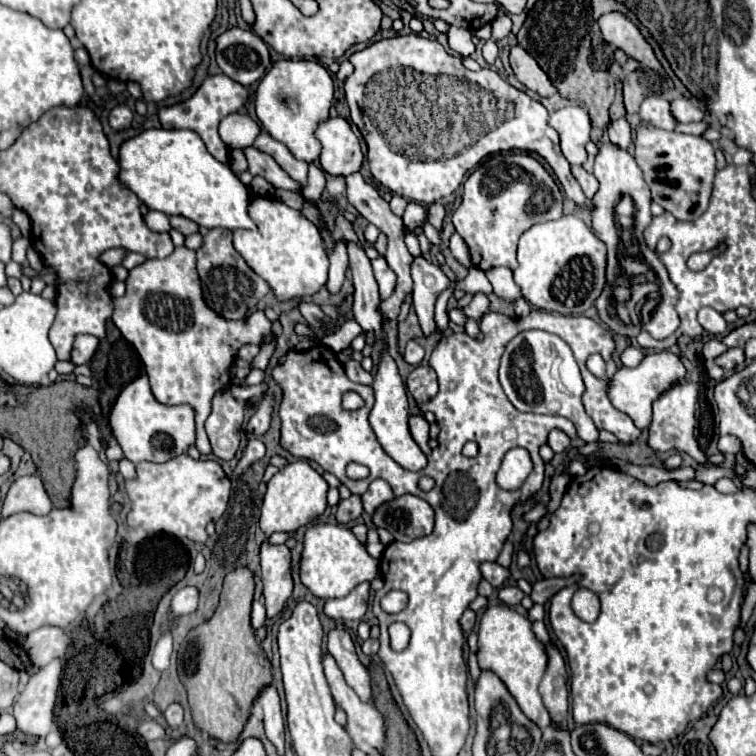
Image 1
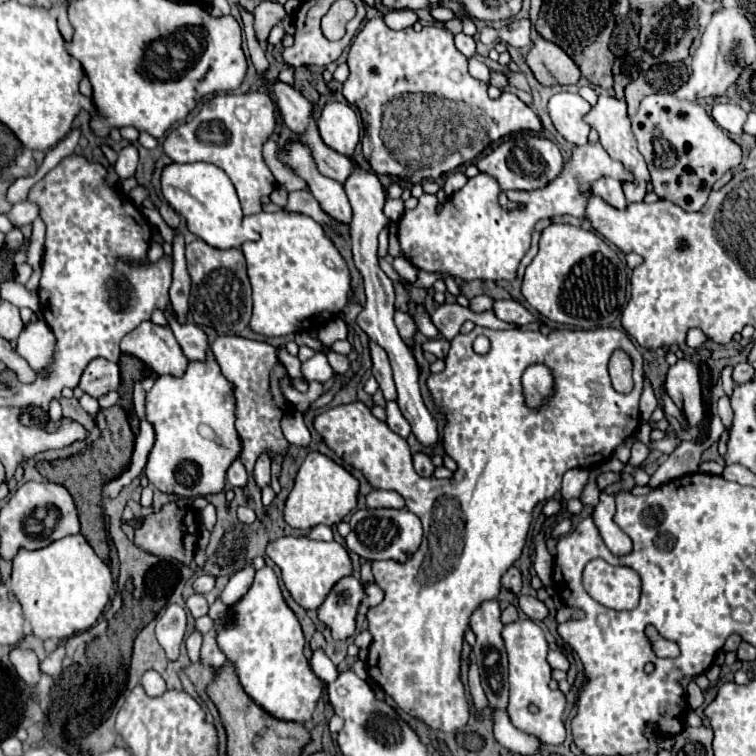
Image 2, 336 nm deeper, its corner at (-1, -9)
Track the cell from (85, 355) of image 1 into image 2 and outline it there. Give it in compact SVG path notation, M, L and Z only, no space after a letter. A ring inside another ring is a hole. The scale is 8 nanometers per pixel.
M94 359L88 363L82 379L80 379L80 389L94 399L116 391L120 385L120 369L116 363L110 363L106 359Z

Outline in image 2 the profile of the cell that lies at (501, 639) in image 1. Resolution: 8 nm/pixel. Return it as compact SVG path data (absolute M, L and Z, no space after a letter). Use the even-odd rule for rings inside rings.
M530 619L524 621L514 621L508 623L502 631L506 651L508 651L508 661L510 661L510 703L508 703L508 715L512 723L526 731L534 733L542 739L544 745L560 745L566 739L566 729L564 729L564 707L566 707L566 697L560 691L550 691L550 665L546 661L548 655L548 641L544 637L544 631L540 625L536 625ZM530 705L536 705L540 711L534 715L530 713Z

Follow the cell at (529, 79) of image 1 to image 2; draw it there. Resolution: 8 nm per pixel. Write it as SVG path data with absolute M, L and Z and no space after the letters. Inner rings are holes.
M536 37L534 47L526 57L528 67L542 85L574 85L582 77L574 59L558 45Z

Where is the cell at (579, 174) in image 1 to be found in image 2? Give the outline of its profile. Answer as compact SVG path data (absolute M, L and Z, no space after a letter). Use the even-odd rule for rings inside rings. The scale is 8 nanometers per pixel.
M610 177L598 179L592 185L592 193L602 197L608 205L612 205L616 209L624 209L628 205L626 199L624 199L624 193L622 193L622 183L616 181L616 179L610 179Z

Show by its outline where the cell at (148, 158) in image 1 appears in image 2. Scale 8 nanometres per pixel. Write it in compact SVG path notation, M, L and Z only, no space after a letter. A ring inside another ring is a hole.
M172 163L162 173L162 193L164 199L174 207L174 211L178 211L186 219L190 231L202 241L206 241L210 247L230 249L240 247L246 241L256 241L252 239L252 235L246 237L242 229L244 215L240 209L236 189L230 177L220 167L210 163Z

